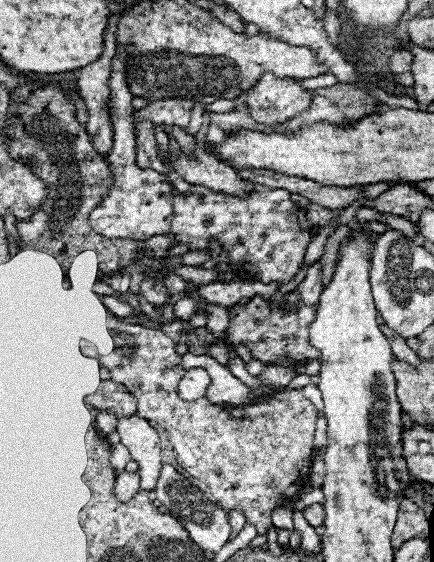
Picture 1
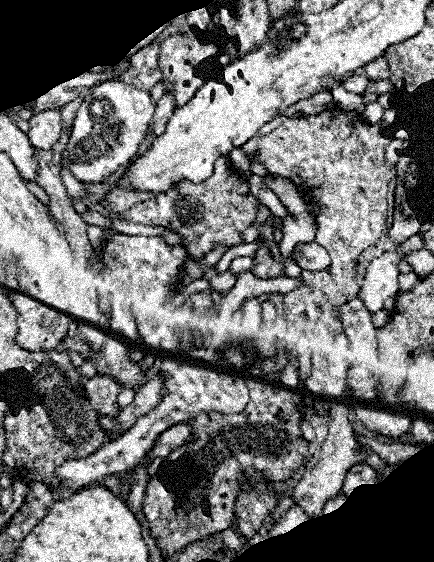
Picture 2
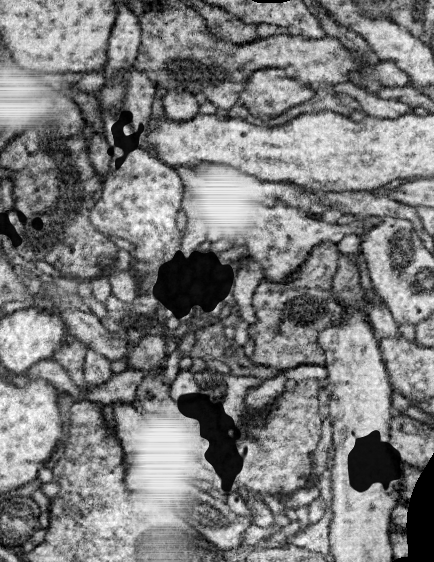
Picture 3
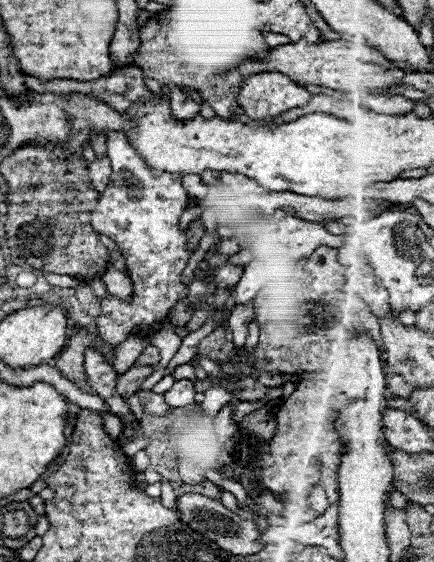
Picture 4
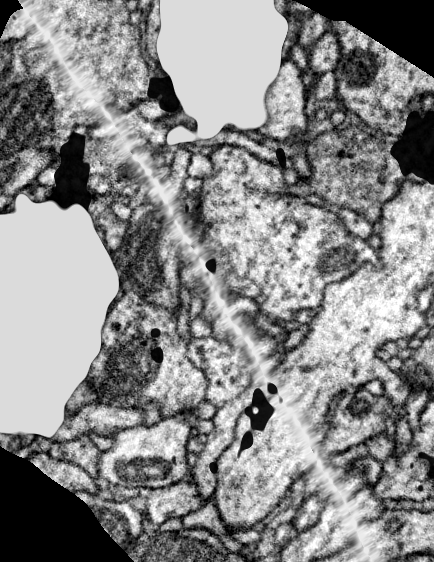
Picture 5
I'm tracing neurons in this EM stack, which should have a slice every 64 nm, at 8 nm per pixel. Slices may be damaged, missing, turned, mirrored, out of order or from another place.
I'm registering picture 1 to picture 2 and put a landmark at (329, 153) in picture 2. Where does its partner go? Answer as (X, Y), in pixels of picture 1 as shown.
(269, 454)

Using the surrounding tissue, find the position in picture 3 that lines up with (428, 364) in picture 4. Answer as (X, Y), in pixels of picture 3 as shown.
(427, 369)

